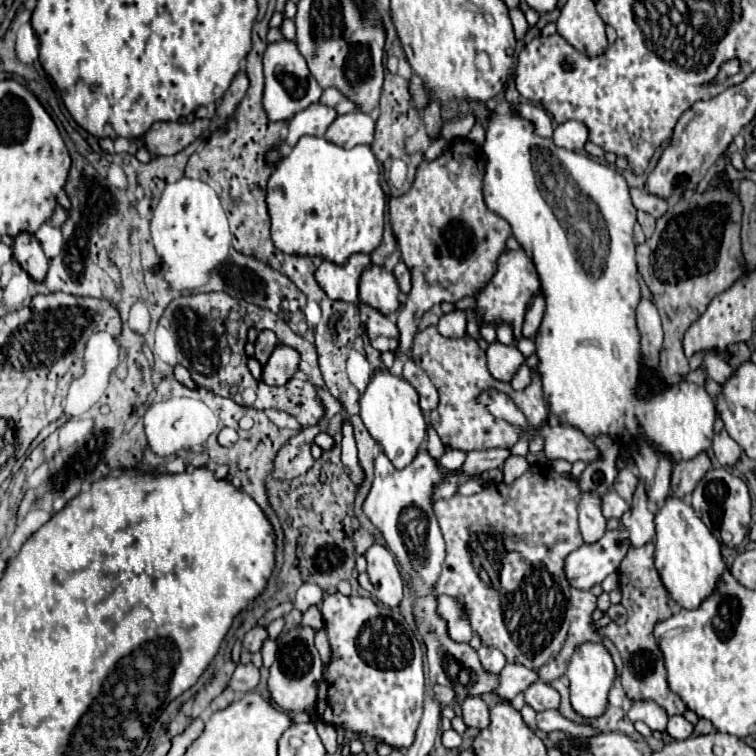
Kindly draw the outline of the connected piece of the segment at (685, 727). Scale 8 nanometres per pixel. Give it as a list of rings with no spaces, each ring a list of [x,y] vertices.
[[[672,716],[672,718],[668,720],[668,728],[666,728],[666,732],[668,732],[674,740],[684,740],[684,738],[688,738],[688,736],[692,734],[692,730],[694,730],[694,726],[692,726],[684,716]]]

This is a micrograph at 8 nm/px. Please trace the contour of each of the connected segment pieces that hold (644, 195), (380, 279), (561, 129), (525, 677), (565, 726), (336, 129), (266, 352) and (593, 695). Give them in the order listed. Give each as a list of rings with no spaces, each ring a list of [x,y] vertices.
[[[632,188],[630,196],[632,196],[632,204],[636,206],[636,210],[644,210],[644,212],[652,214],[654,218],[664,216],[666,210],[668,210],[668,202],[664,198],[658,198],[658,196],[650,194],[648,190]]]
[[[370,266],[360,278],[360,300],[380,314],[392,314],[398,310],[398,282],[392,272],[382,266]]]
[[[570,120],[570,122],[560,124],[554,130],[554,138],[552,140],[556,142],[556,146],[580,152],[584,148],[584,144],[586,144],[586,136],[588,136],[588,128],[582,122]]]
[[[506,664],[498,678],[498,688],[492,690],[492,694],[500,696],[502,700],[512,700],[516,694],[524,692],[532,682],[536,682],[538,674],[520,664]]]
[[[548,710],[538,713],[536,716],[536,724],[540,730],[544,732],[552,732],[552,730],[562,730],[566,734],[582,734],[582,736],[592,736],[596,734],[590,726],[576,726],[570,720],[562,718],[557,710]]]
[[[354,110],[352,114],[338,116],[326,130],[324,138],[342,148],[354,148],[358,144],[372,144],[374,120],[368,114]]]
[[[262,330],[258,332],[258,338],[256,338],[256,350],[254,350],[254,358],[260,362],[260,364],[266,364],[274,346],[278,344],[276,340],[276,334],[272,334],[270,330]]]
[[[592,642],[578,646],[568,664],[566,676],[570,680],[570,704],[574,710],[584,718],[598,718],[600,714],[604,714],[608,704],[608,690],[612,688],[612,682],[616,678],[616,668],[610,652],[602,644]]]

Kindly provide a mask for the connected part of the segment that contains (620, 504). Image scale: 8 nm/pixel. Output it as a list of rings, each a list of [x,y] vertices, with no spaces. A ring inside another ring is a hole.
[[[610,490],[602,496],[602,514],[606,518],[620,518],[626,510],[628,510],[628,502],[624,498],[620,498],[614,490]]]

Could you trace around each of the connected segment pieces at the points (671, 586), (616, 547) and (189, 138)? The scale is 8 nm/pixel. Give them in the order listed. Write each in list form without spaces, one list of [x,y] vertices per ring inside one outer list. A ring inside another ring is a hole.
[[[670,496],[662,510],[656,512],[654,564],[670,598],[686,610],[696,610],[696,606],[700,606],[700,602],[704,602],[704,598],[716,588],[720,574],[728,570],[720,554],[720,542],[694,514],[692,506],[676,496]]]
[[[608,530],[596,544],[584,544],[570,552],[564,560],[564,572],[572,588],[590,590],[600,584],[608,574],[616,572],[622,558],[630,546],[628,534],[618,530]]]
[[[194,120],[192,124],[180,122],[156,122],[144,134],[144,142],[150,154],[156,156],[172,156],[184,150],[190,142],[194,142],[202,134],[202,122]]]

